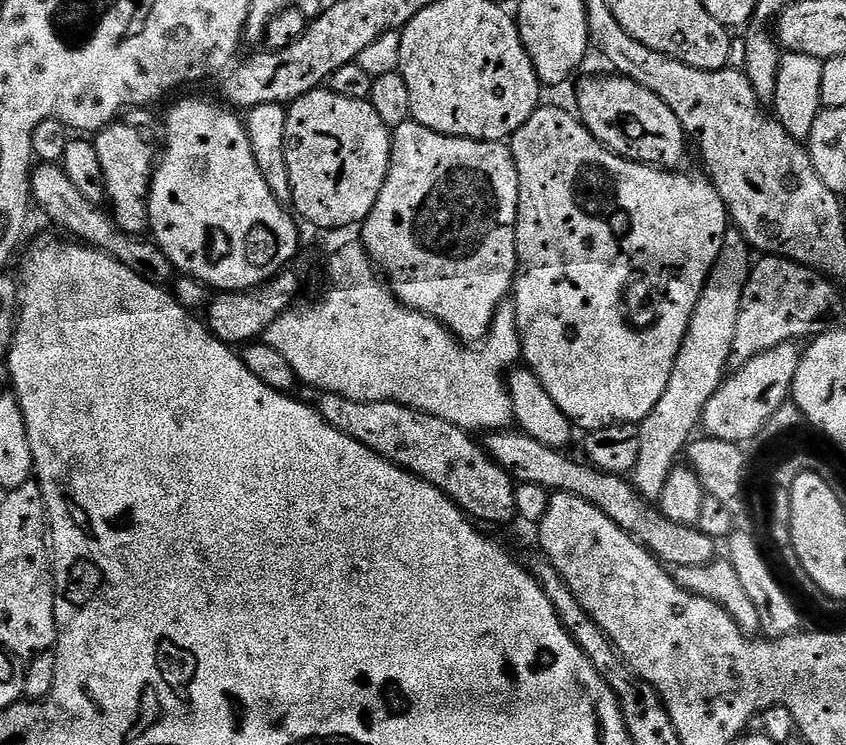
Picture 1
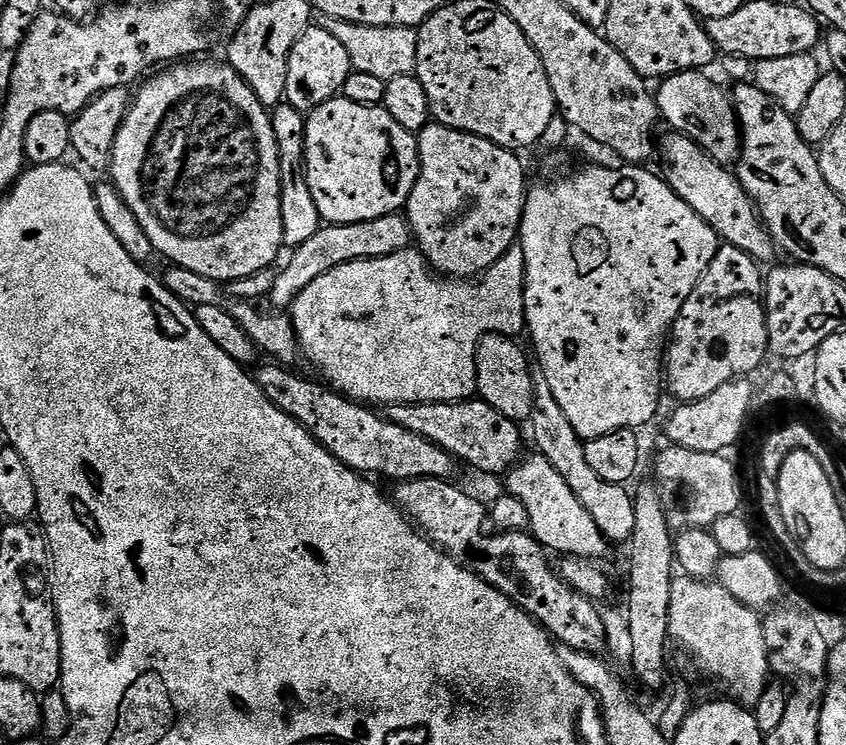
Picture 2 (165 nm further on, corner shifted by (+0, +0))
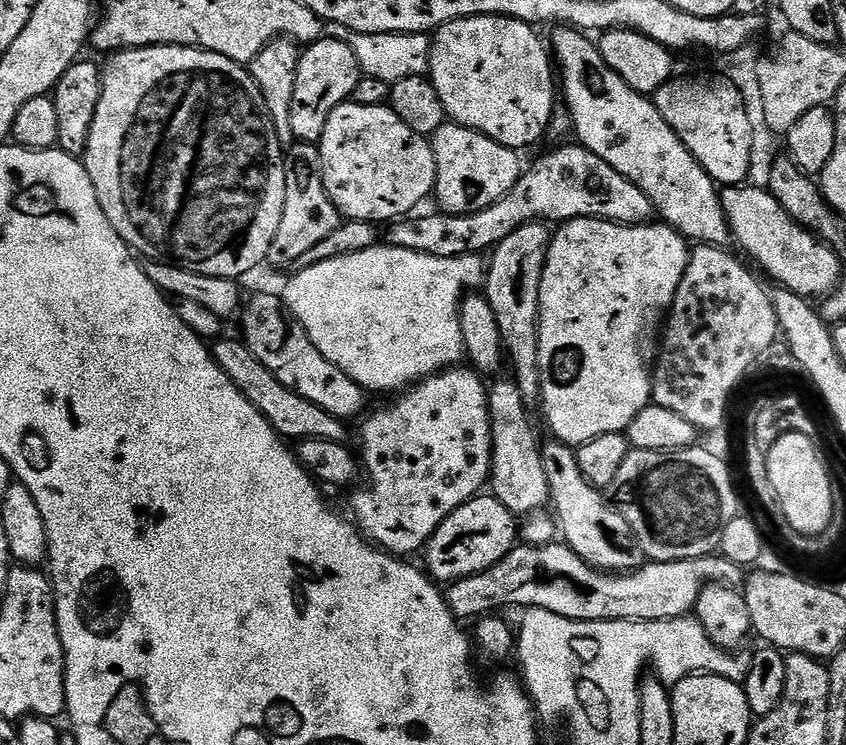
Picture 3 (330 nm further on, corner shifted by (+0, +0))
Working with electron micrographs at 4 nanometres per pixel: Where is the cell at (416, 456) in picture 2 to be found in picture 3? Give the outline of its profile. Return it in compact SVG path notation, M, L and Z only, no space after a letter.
M217 339L211 345L214 362L222 366L226 378L230 378L234 386L238 386L240 393L267 418L270 426L274 426L274 430L281 437L292 442L310 438L330 442L341 442L345 439L345 421L326 414L326 410L314 406L314 402L306 402L306 398L294 394L294 390L286 390L286 386L282 386L282 382L278 382L278 378L274 378L274 374L270 374L270 370L266 370L266 366L262 366L262 362L258 362L258 358L254 358L254 354L250 354L250 350L239 339L224 339Z

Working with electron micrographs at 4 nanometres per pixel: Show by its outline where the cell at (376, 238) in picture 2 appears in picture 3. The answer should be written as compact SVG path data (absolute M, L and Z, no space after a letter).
M571 143L538 157L529 168L527 165L512 189L498 198L498 202L486 206L486 210L461 216L433 210L429 216L416 214L411 218L401 218L387 225L387 243L393 248L414 250L434 258L458 258L487 253L500 244L502 238L510 238L518 226L526 224L590 218L626 225L646 224L653 219L650 198L646 198L630 178L622 178L610 162L602 162L602 158L590 149Z

